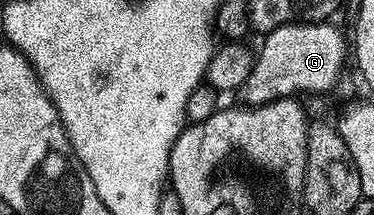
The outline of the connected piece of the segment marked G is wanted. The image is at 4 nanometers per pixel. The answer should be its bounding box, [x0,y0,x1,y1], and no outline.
[243,20,345,106]

